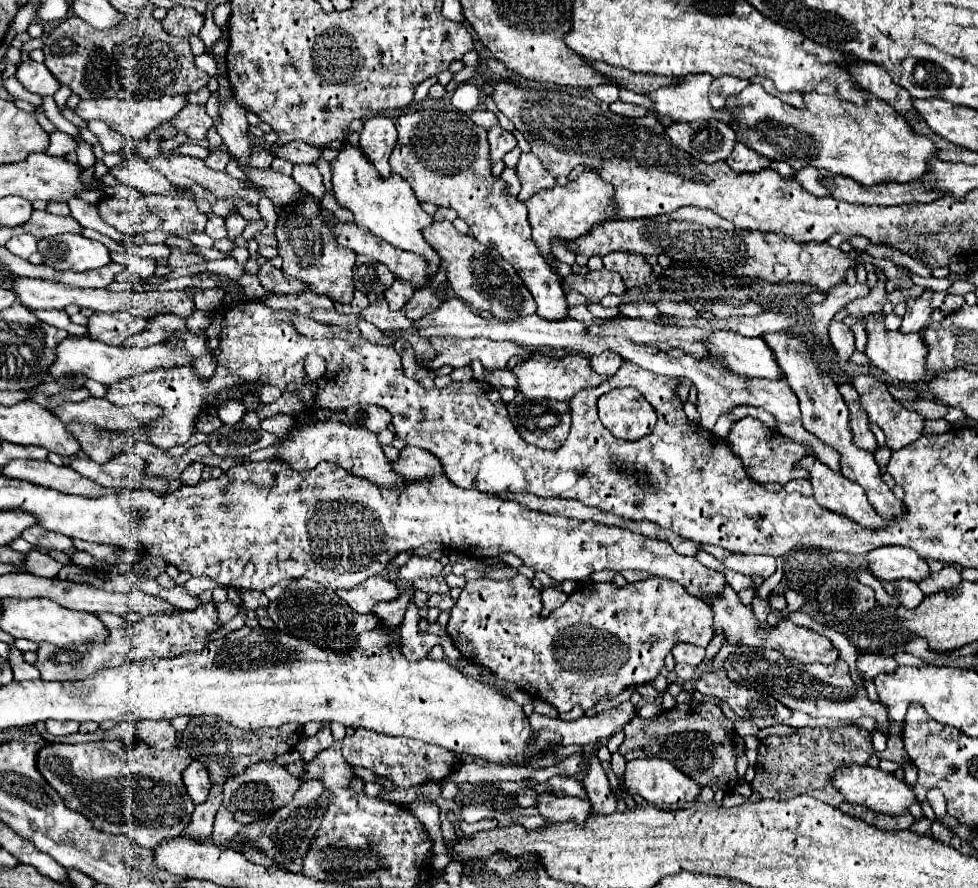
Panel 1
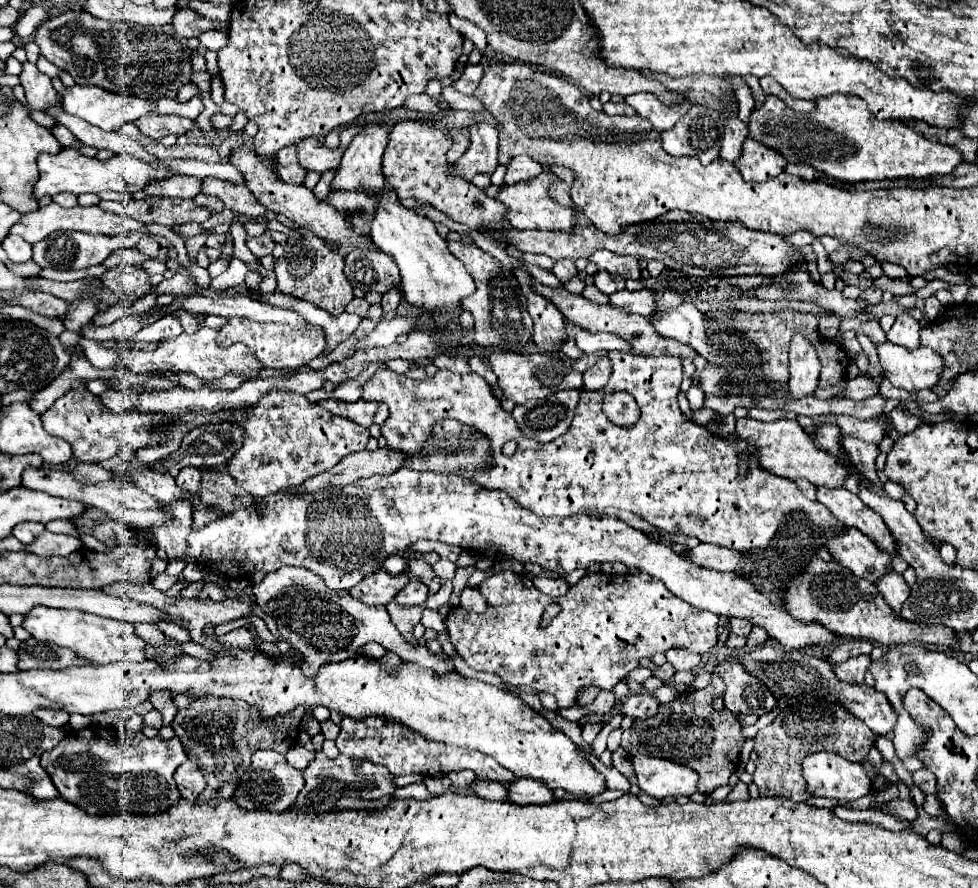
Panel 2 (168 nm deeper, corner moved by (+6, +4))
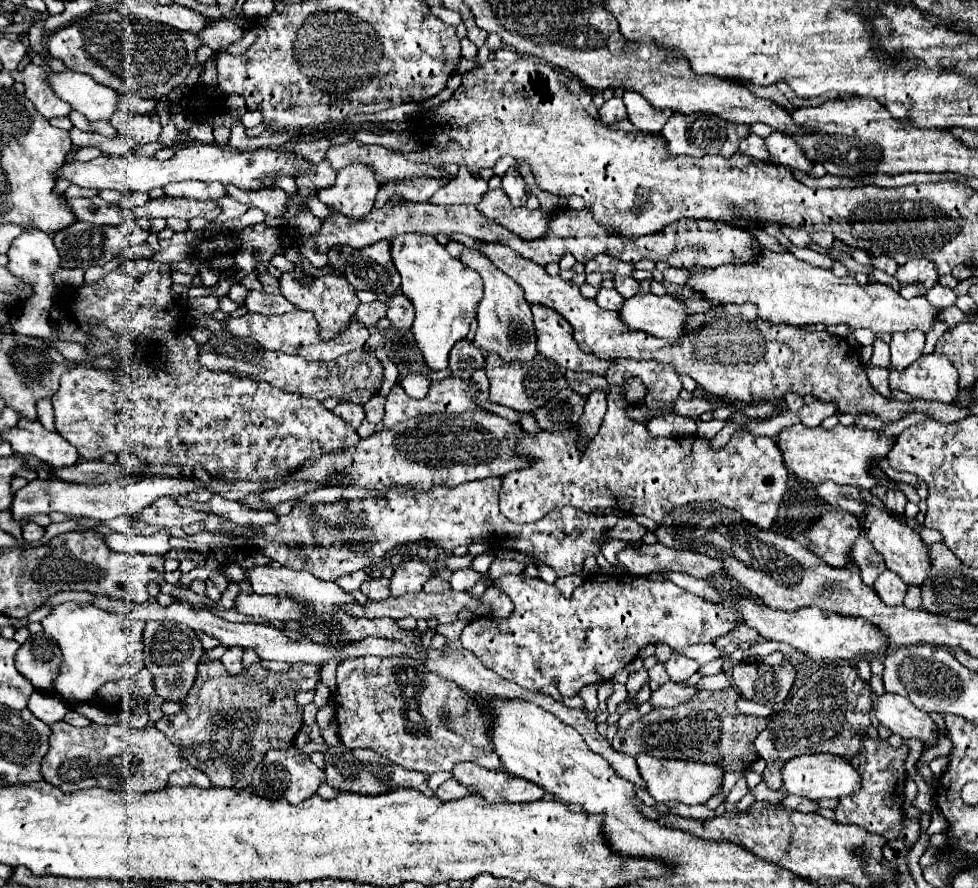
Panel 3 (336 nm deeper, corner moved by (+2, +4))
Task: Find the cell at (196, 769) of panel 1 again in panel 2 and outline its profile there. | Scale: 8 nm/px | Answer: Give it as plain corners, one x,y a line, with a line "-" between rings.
185,760
177,770
175,770
175,782
177,788
181,792
181,796
189,802
195,802
197,796
203,792
205,788
205,778
201,774
201,770
197,768
195,762

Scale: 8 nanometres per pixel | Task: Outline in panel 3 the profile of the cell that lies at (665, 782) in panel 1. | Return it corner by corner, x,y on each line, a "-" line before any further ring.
649,754
637,756
639,774
647,784
647,792
659,802
683,802
683,804
705,804
715,794
721,794
723,772
717,764
701,764
691,760
657,760

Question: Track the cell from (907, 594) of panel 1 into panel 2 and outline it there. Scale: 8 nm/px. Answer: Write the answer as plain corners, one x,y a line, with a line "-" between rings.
889,572
887,576
883,576
879,582
877,582
877,588
879,592
883,594
885,602
893,608
893,610
901,610
903,602
909,598
909,592
911,588
907,586
905,578
897,572

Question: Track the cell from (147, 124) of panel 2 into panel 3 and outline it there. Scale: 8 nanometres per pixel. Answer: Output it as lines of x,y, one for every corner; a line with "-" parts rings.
115,112
109,120
121,136
131,136
137,144
149,144
155,142
161,132
161,122
151,120
141,114
129,114
129,112

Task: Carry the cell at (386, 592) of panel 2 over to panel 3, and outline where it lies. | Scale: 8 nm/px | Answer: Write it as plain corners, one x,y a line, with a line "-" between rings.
405,560
399,564
391,578
391,596
403,596
407,592
421,592
423,584
433,576
433,568
423,560

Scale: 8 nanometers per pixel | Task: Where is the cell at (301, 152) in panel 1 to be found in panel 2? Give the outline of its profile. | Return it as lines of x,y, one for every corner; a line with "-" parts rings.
317,138
313,140
303,140
297,144
297,158
299,164
303,164
305,170
315,170
315,172
325,172
329,168
337,168
343,156
343,148
327,148
323,142

